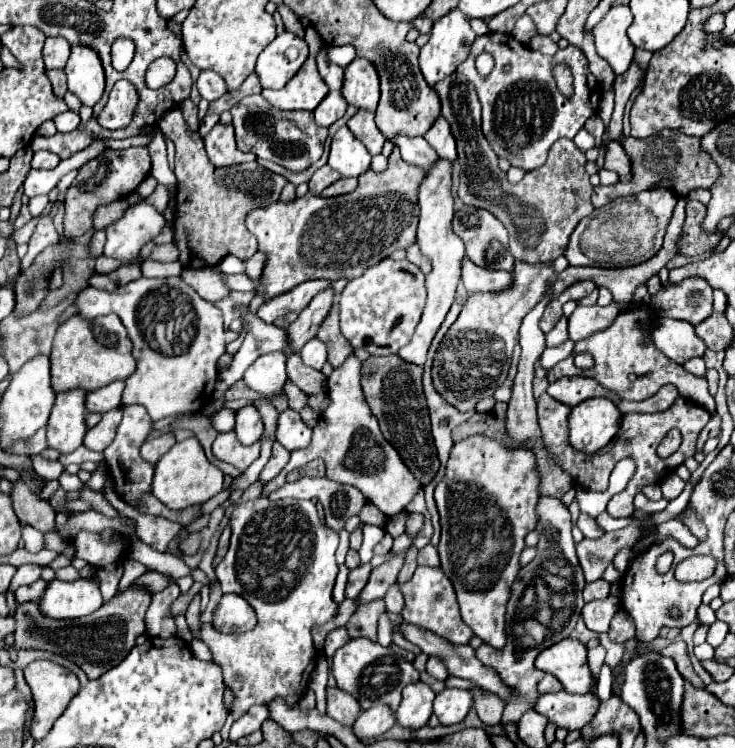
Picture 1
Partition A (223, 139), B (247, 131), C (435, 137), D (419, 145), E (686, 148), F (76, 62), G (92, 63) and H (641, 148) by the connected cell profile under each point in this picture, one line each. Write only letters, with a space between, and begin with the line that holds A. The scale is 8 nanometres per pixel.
A
B
C
D
E H
F G

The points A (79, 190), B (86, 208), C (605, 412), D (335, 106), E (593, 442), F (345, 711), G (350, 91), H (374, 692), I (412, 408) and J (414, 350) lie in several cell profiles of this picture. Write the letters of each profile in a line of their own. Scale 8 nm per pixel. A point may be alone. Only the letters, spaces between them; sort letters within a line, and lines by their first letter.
A B
C E
D
F
G
H
I
J

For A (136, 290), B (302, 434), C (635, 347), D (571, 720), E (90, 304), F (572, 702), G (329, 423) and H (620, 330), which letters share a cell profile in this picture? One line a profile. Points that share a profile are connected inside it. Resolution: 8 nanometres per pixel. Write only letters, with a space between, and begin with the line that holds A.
A E
B
C H
D F
G

